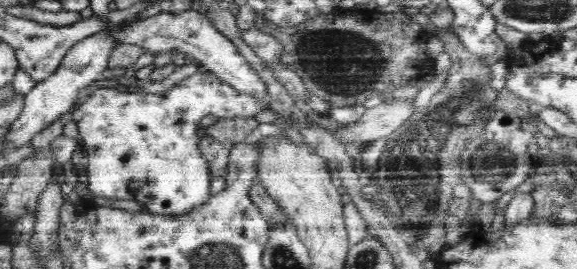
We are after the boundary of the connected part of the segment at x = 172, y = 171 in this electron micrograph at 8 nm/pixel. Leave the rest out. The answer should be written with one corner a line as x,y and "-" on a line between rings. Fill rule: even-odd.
200,66
197,73
181,79
181,81
176,81
175,85
163,93
130,93
124,92
120,93
118,90
111,88
102,88
96,90
91,99
86,101
75,109
74,113
71,115
71,119
75,121
75,124
78,126
78,130
83,140
84,147
88,153
89,159
89,185
88,188
91,190
91,193
99,197
108,197
109,199
133,199
137,200
143,205
146,205
147,211
151,213
161,213
161,214
170,214
170,215
181,215
191,211
191,209
199,207
199,205
205,203
207,199
211,196
210,192
210,181
209,176
208,162
200,154
200,148
198,146
197,140
197,127
201,119
213,115
219,120
224,119
235,119
235,118
254,118
255,115
263,113
263,111
271,110
269,103
266,98
259,98
257,94
241,93
241,91
233,88
230,83
221,80
219,76
215,73
209,72
209,70

